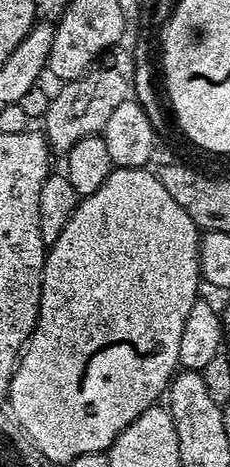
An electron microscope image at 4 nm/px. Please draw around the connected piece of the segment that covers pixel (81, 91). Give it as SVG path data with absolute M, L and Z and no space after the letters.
M123 46L103 53L101 59L83 76L66 81L59 93L51 96L51 105L41 124L48 145L55 154L66 154L81 138L102 133L113 110L132 99L135 87L135 57Z

